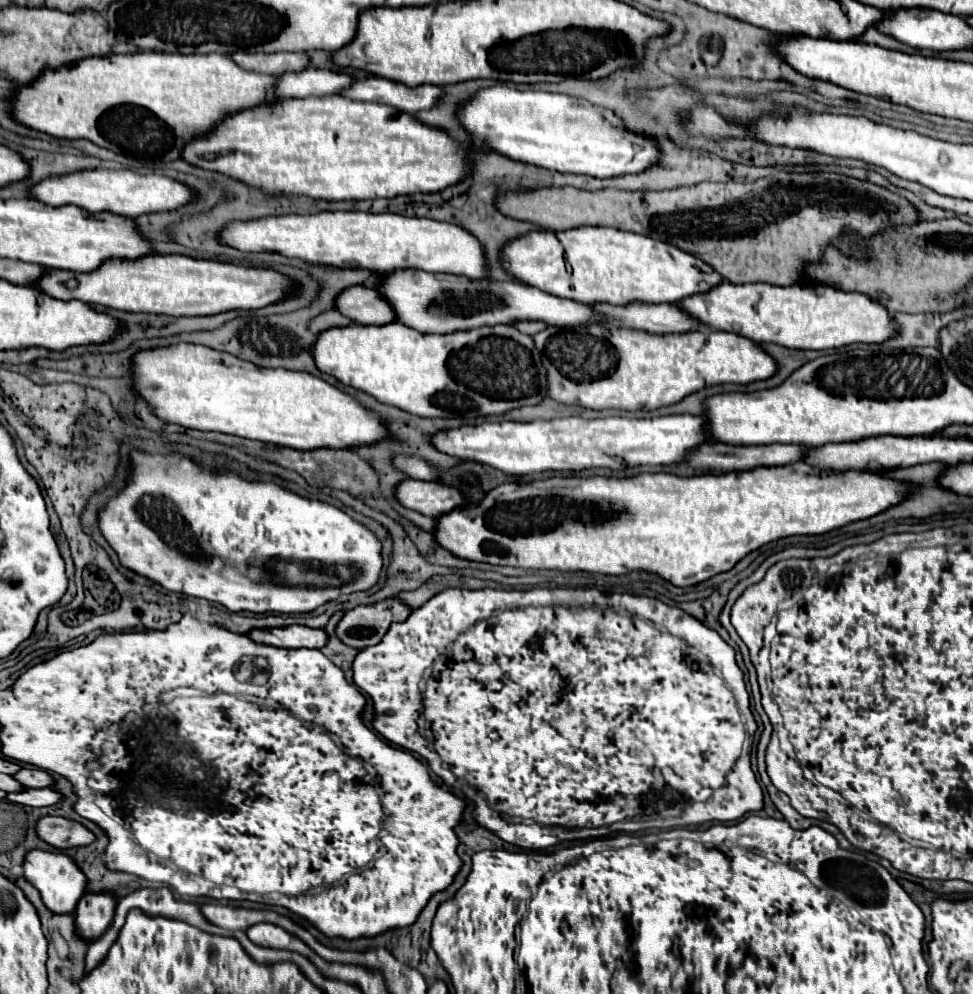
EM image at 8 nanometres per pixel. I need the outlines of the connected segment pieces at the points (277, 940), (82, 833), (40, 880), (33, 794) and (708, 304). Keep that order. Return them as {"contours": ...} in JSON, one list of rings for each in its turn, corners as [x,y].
{"contours":[[[[260,923],[252,929],[248,929],[246,935],[250,937],[252,943],[256,943],[260,947],[288,949],[288,951],[296,951],[296,953],[304,955],[304,943],[300,939],[292,937],[290,933],[286,933],[282,927],[276,927],[276,925],[270,925],[270,923]]],[[[42,817],[36,823],[36,835],[56,849],[82,847],[94,841],[94,835],[84,825],[64,817]]],[[[30,849],[24,857],[24,879],[28,883],[32,883],[40,895],[42,901],[48,909],[52,909],[52,913],[74,913],[80,897],[84,895],[84,873],[80,873],[80,869],[76,869],[76,865],[72,865],[72,859],[64,853],[50,853],[50,851],[42,851],[42,849]]],[[[44,787],[44,789],[22,789],[18,793],[8,793],[6,801],[28,805],[28,807],[48,807],[60,801],[60,793]]],[[[724,281],[704,297],[688,297],[682,309],[716,331],[744,335],[756,343],[778,343],[790,349],[838,349],[852,343],[884,343],[896,337],[894,317],[864,293],[850,293],[828,285],[776,287],[768,283],[734,285]]]]}

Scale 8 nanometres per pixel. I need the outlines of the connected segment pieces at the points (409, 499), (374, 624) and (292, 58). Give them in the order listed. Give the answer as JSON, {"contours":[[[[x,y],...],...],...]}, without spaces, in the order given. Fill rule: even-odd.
{"contours":[[[[406,479],[396,489],[398,501],[428,517],[446,515],[460,505],[466,505],[464,491],[460,487],[444,485],[442,481],[416,481]]],[[[384,599],[376,605],[362,605],[348,611],[336,627],[336,635],[350,647],[370,647],[382,641],[394,621],[406,621],[412,609],[394,599]]],[[[234,53],[232,57],[242,69],[268,75],[282,75],[290,71],[296,73],[310,65],[310,57],[306,53]]]]}

